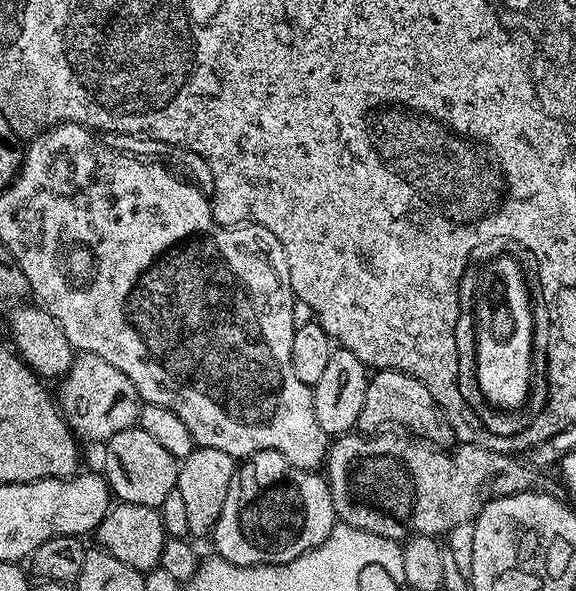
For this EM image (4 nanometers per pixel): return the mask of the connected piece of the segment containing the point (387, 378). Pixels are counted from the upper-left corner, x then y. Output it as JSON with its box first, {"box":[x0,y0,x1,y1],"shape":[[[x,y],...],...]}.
{"box":[358,370,455,446],"shape":[[[379,370],[368,379],[365,406],[361,406],[358,431],[367,434],[384,426],[398,426],[436,446],[447,446],[455,440],[451,423],[433,398],[433,394],[429,394],[429,390],[420,380],[404,372]]]}

